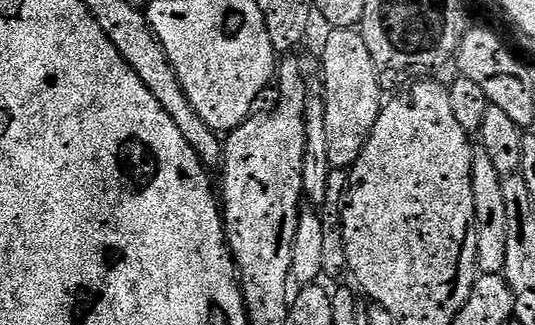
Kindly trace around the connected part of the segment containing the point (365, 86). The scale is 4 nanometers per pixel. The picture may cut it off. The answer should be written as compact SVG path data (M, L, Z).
M359 29L332 30L329 35L324 42L324 59L320 62L324 69L322 97L325 104L327 151L332 167L344 172L356 165L368 137L372 135L380 115L382 87L370 56L370 48L366 48L366 40Z

